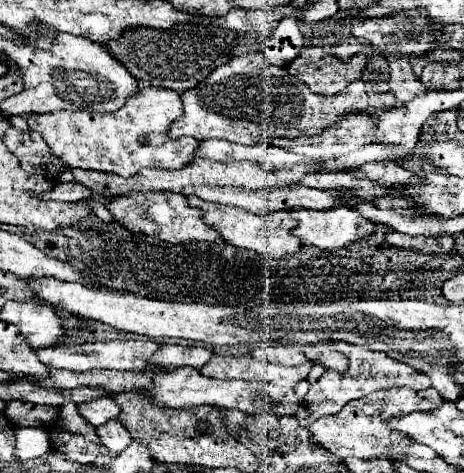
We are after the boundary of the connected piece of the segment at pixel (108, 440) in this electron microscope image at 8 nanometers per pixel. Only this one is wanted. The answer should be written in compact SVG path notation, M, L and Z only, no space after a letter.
M113 418L113 422L107 422L105 426L99 426L97 436L101 438L101 444L107 446L115 454L123 452L131 444L129 432L125 430L125 426L117 418Z

